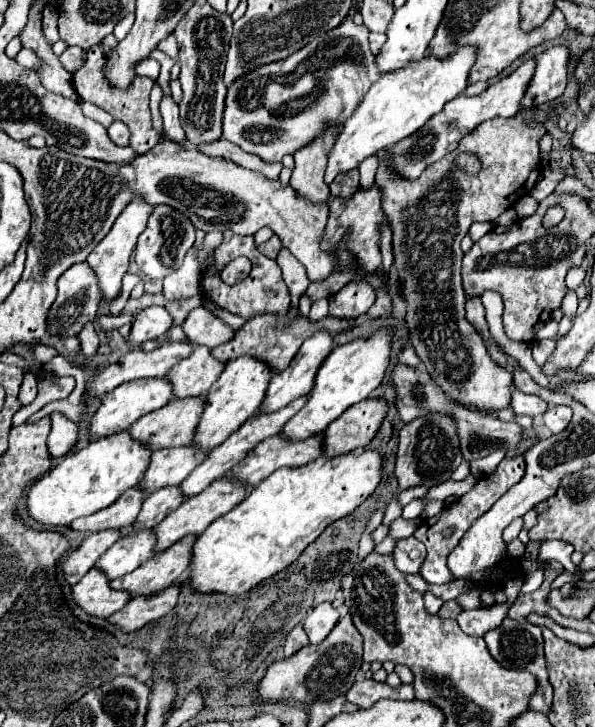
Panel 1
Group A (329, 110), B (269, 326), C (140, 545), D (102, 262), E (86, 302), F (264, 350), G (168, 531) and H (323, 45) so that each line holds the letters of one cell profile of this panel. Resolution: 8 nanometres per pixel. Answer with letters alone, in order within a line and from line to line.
A H
B F
C
D
E
G

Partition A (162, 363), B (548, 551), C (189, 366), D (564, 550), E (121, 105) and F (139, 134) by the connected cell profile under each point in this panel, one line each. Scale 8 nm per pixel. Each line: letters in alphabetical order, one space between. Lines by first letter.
A
B D
C
E F

